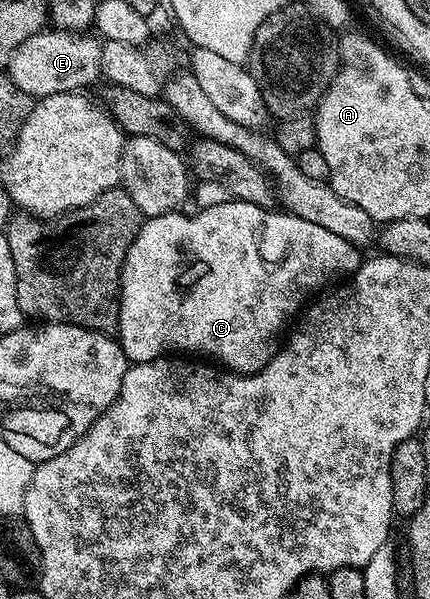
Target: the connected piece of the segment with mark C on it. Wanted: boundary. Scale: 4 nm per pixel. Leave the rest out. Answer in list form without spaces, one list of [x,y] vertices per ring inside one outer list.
[[[230,198],[222,204],[201,207],[194,211],[193,215],[183,215],[185,212],[179,209],[166,212],[164,215],[145,218],[141,222],[136,239],[126,253],[124,264],[120,270],[120,325],[118,338],[120,347],[124,350],[124,356],[127,357],[129,364],[152,363],[156,359],[167,356],[169,352],[191,353],[196,357],[207,357],[219,364],[221,368],[237,375],[258,373],[280,350],[282,346],[281,336],[285,334],[284,326],[291,321],[292,314],[296,310],[299,312],[305,306],[304,301],[312,293],[317,294],[320,290],[323,290],[322,287],[330,281],[338,277],[343,276],[342,278],[345,278],[351,275],[360,267],[362,262],[361,250],[354,246],[352,242],[346,241],[344,237],[339,237],[338,233],[323,229],[320,225],[314,224],[314,221],[306,221],[297,215],[290,215],[283,209],[259,207],[258,205],[250,205],[250,201]]]

